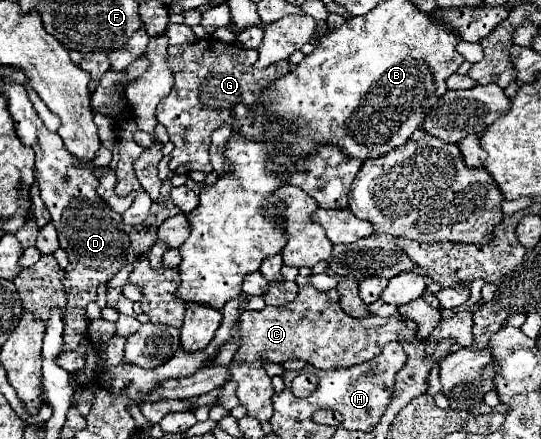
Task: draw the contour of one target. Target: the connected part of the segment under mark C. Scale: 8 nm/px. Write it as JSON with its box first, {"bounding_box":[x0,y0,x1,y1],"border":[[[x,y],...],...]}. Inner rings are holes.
{"bounding_box":[231,275,417,422],"border":[[[298,275],[295,282],[299,286],[297,300],[283,308],[265,306],[259,312],[245,310],[239,320],[241,330],[241,348],[233,358],[231,376],[239,384],[237,396],[247,414],[259,422],[267,422],[273,414],[271,398],[275,394],[271,378],[267,376],[261,358],[281,364],[285,360],[305,360],[321,370],[331,370],[337,366],[355,366],[365,360],[373,360],[381,346],[391,340],[415,340],[417,324],[411,318],[403,316],[369,316],[369,318],[351,318],[345,316],[339,302],[331,302],[325,292],[319,292],[309,277]]]}

